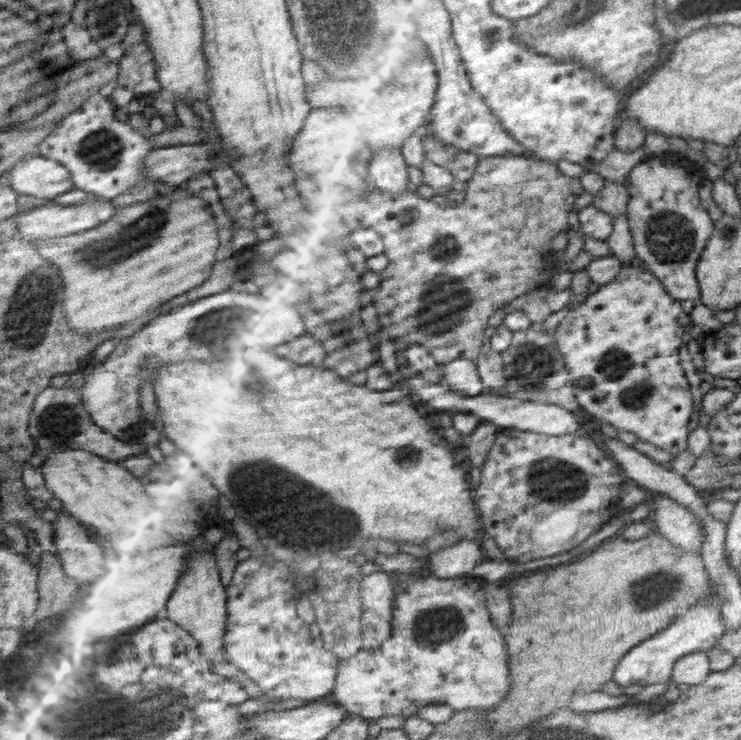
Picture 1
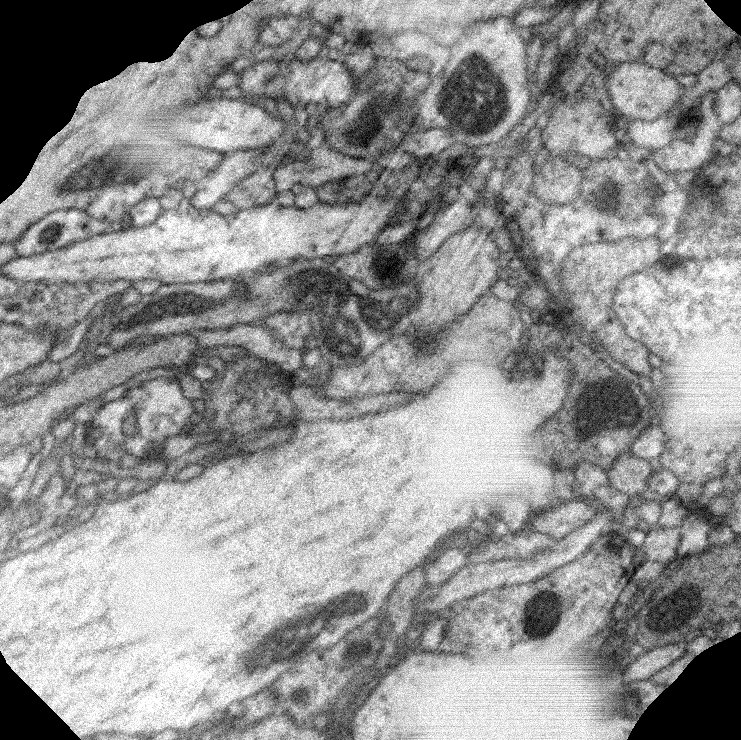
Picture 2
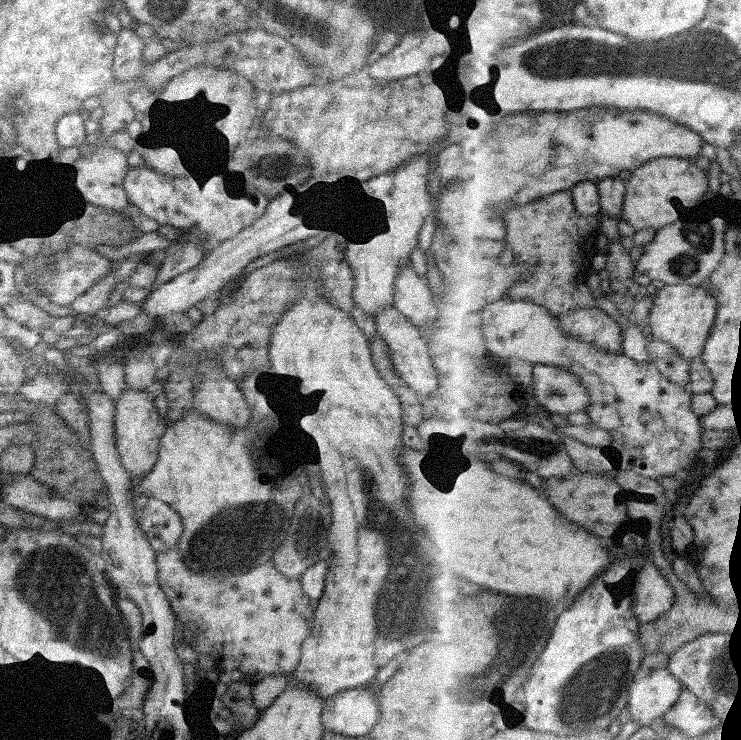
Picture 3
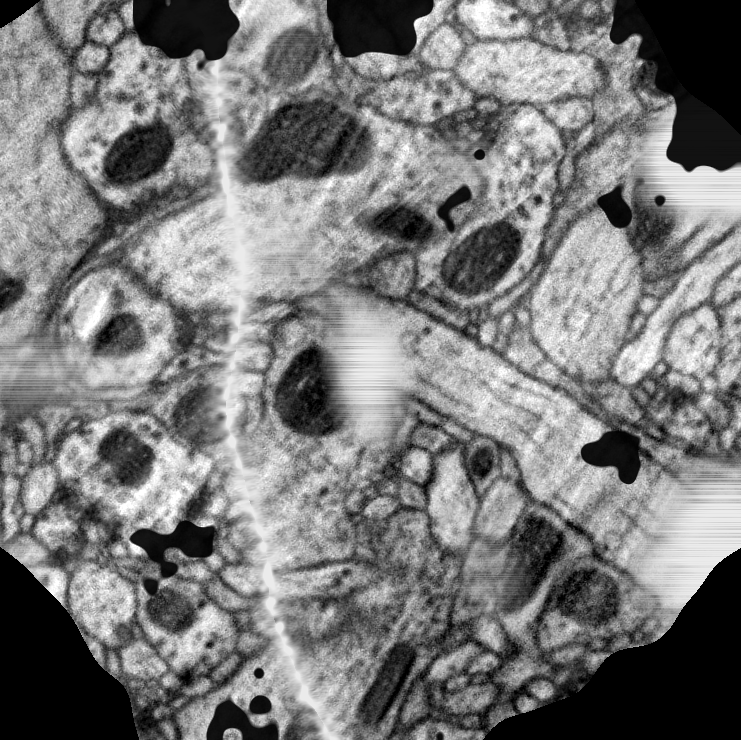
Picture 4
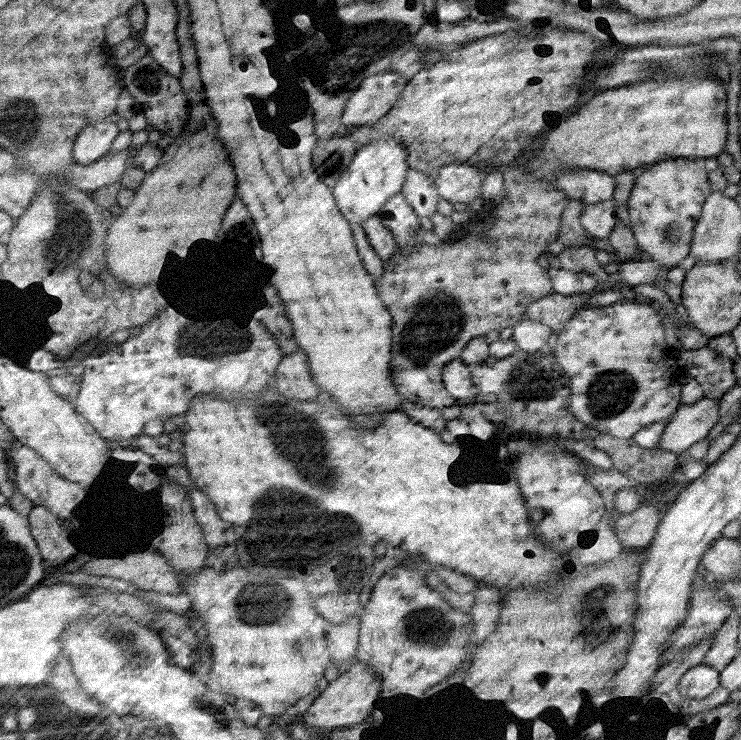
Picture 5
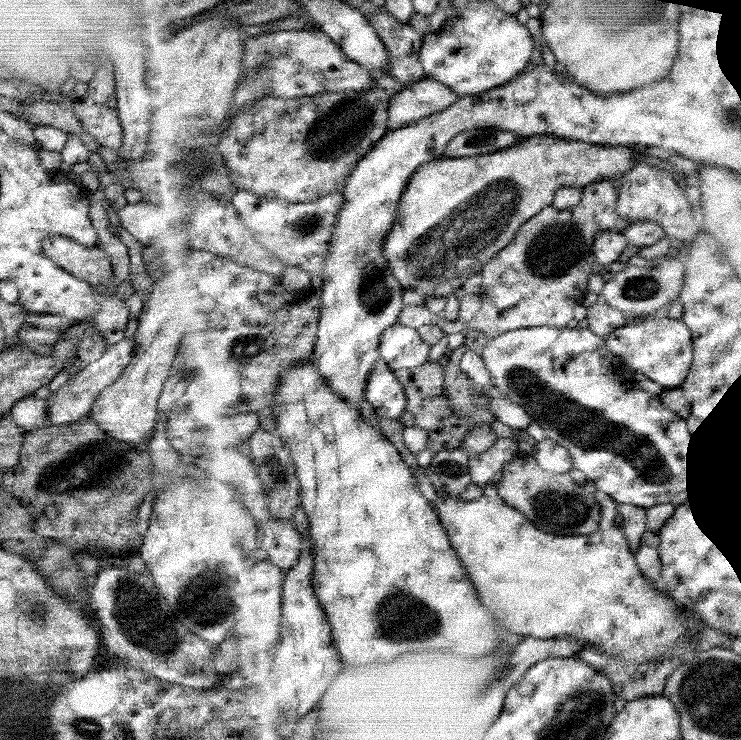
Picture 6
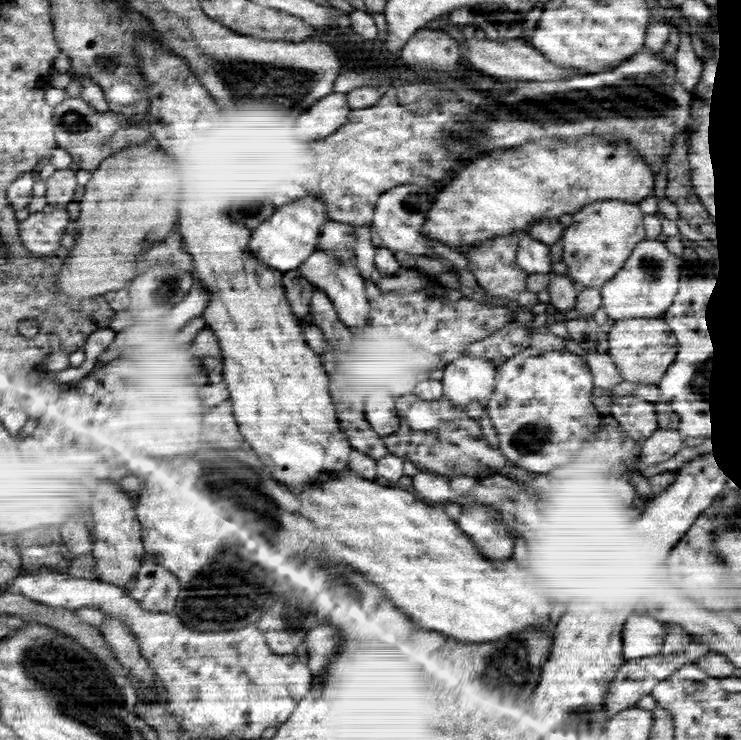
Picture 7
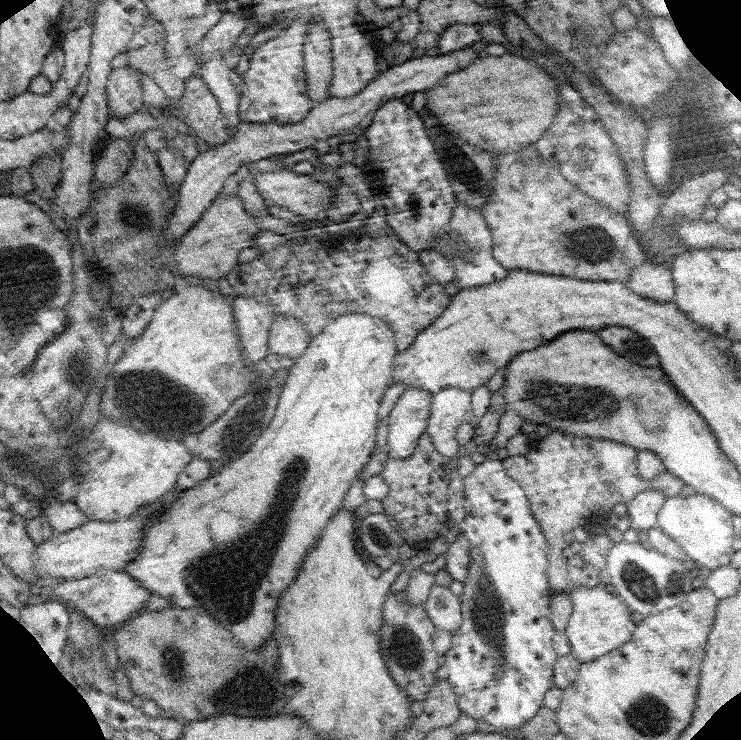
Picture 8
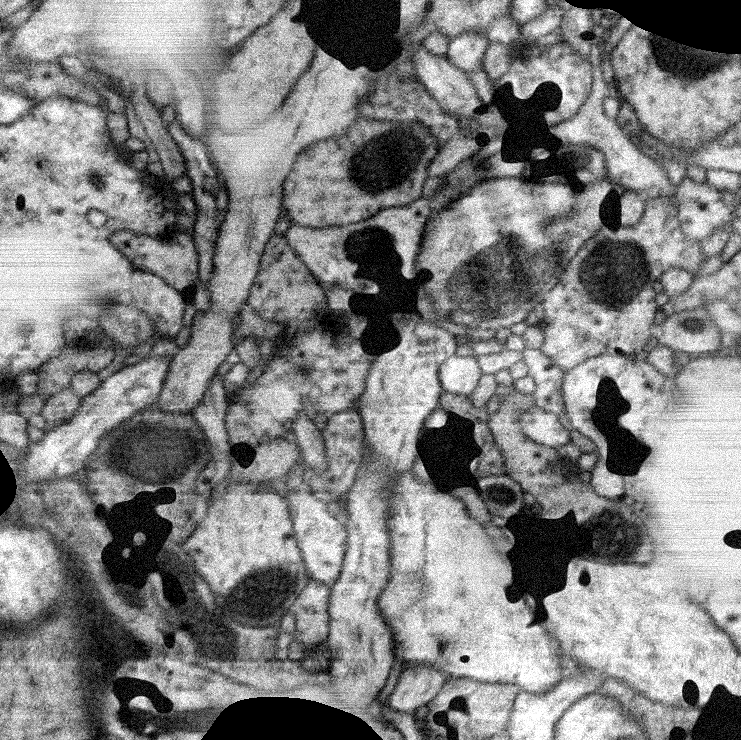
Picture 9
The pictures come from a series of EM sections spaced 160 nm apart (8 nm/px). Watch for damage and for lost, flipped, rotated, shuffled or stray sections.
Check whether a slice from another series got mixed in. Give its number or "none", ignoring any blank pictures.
2

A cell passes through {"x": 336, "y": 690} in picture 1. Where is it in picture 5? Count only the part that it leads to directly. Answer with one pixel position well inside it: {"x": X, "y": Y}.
{"x": 410, "y": 637}

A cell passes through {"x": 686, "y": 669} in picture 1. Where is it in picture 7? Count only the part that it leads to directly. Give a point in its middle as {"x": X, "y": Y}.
{"x": 629, "y": 732}

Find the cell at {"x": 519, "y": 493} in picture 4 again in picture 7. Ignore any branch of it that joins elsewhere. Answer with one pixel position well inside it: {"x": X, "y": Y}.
{"x": 325, "y": 117}

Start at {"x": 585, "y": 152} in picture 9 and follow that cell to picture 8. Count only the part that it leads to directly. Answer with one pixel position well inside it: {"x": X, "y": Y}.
{"x": 631, "y": 347}

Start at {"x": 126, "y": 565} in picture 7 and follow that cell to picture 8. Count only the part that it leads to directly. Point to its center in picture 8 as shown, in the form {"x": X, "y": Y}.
{"x": 210, "y": 250}

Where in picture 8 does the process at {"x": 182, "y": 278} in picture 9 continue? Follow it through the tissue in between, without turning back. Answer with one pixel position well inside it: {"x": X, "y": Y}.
{"x": 318, "y": 59}

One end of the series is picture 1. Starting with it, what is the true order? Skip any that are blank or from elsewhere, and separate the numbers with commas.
1, 4, 5, 7, 3, 8, 6, 9

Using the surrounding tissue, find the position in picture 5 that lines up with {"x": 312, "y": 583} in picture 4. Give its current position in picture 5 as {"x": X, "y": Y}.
{"x": 545, "y": 162}

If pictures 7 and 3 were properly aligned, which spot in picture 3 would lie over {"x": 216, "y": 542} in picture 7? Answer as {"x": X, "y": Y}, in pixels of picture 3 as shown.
{"x": 229, "y": 482}

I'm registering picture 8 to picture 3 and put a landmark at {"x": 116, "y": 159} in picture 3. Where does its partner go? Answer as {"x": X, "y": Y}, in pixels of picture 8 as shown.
{"x": 390, "y": 68}

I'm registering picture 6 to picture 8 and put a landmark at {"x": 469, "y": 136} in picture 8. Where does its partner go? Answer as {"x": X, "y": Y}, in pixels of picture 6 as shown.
{"x": 195, "y": 149}

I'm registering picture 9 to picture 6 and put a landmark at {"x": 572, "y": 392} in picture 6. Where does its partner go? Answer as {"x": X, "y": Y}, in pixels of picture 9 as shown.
{"x": 628, "y": 421}

